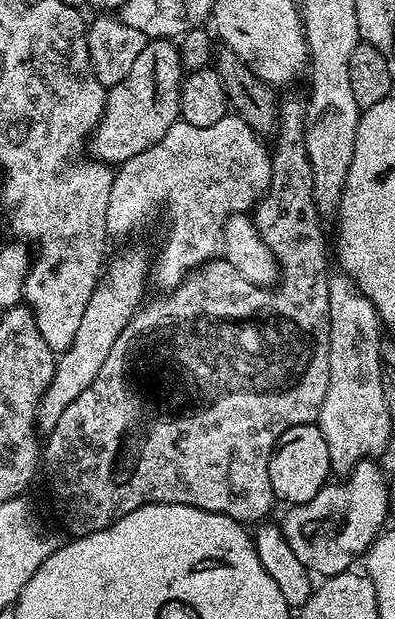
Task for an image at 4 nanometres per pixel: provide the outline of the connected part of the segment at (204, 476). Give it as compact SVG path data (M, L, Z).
M289 96L277 105L277 122L275 137L277 145L272 145L271 182L269 190L255 205L255 223L258 234L269 248L275 250L279 265L279 283L276 287L261 287L248 281L233 265L224 258L206 260L192 269L172 290L161 294L158 300L150 299L127 322L123 334L119 334L119 342L111 346L111 354L107 354L107 362L99 374L95 374L95 382L63 410L62 417L47 433L43 444L43 476L49 479L49 488L69 523L74 537L85 536L89 532L98 532L131 514L131 510L139 510L148 504L186 504L199 510L207 510L215 514L223 514L227 518L237 520L246 526L256 525L264 521L265 516L275 505L275 497L271 490L271 450L283 434L283 430L291 430L291 426L312 424L317 419L319 410L323 410L323 398L327 398L327 382L331 374L329 351L331 350L331 334L329 333L329 278L331 269L325 258L325 238L321 234L323 218L318 215L315 206L315 190L311 162L307 156L305 145L305 106L306 101L297 96Z

